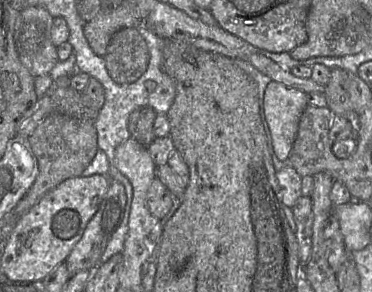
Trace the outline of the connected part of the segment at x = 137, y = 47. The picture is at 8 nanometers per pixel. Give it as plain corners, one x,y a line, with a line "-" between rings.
123,28
112,36
103,58
116,83
131,84
147,70
150,54
137,28

